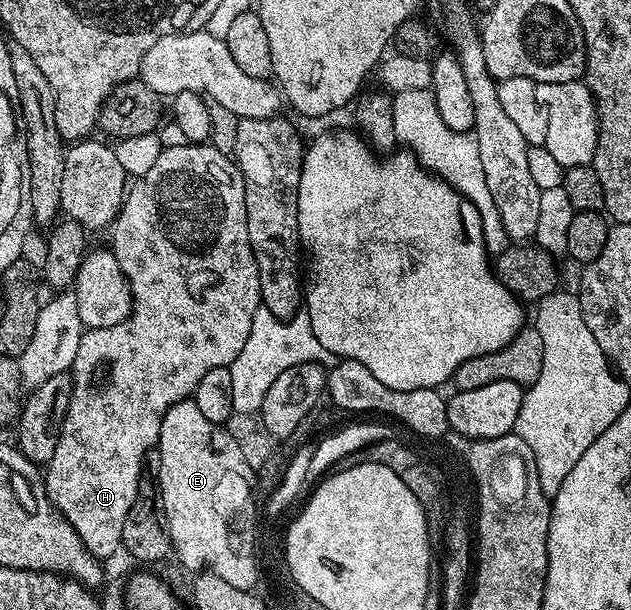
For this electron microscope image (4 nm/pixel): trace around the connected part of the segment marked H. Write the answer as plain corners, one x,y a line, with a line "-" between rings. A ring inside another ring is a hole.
176,141
173,147
165,146
161,150
158,161
150,173
139,176
129,186
124,203
116,215
116,219
110,224
112,231
112,243
110,250
122,265
122,273
128,279
128,287
132,291
132,312
129,313
118,325
106,329
88,329
80,339
78,353
72,362
72,396
66,417
60,425
58,437
58,449
54,449
54,457
47,464
44,484
48,490
48,499
56,507
56,512
65,519
78,533
82,545
95,559
107,561
112,554
122,547
122,525
126,525
126,517
138,498
138,485
142,478
140,470
144,467
144,458
148,450
155,448
160,441
162,429
162,417
178,401
189,398
195,392
198,381
210,373
210,369
219,367
231,368
232,362
242,353
242,345
246,345
246,337
250,337
250,325
254,321
254,313
262,306
260,297
260,270
256,264
256,254
252,251
250,237
248,236
248,210
246,209
246,197
244,196
244,178
240,168
229,156
218,153
208,143
190,143
-
90,381
96,389
94,391
82,391
82,387

